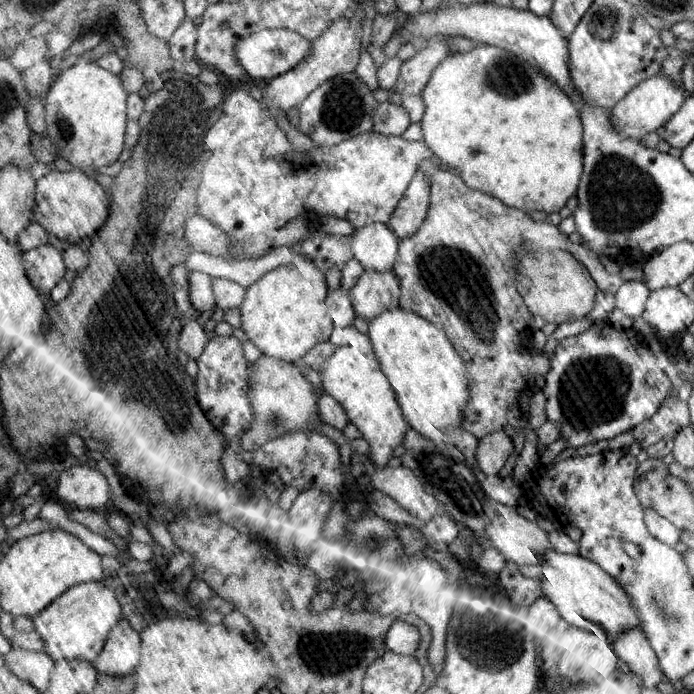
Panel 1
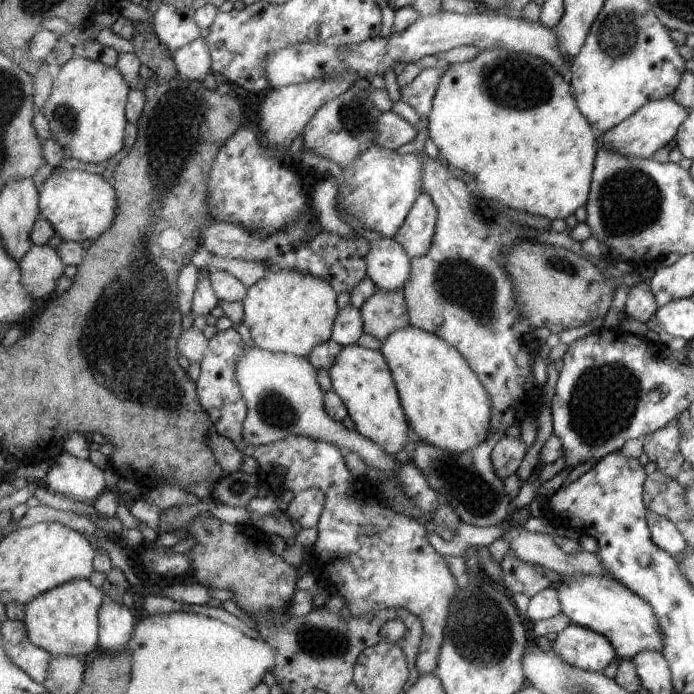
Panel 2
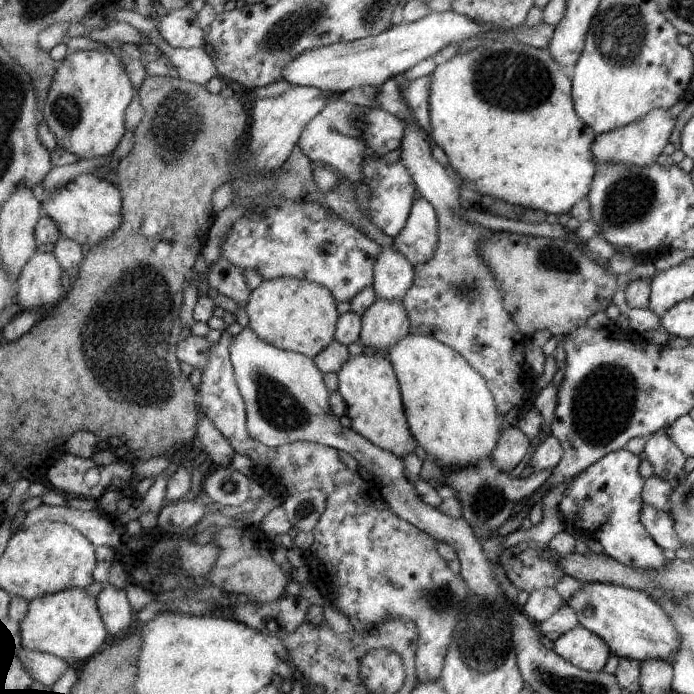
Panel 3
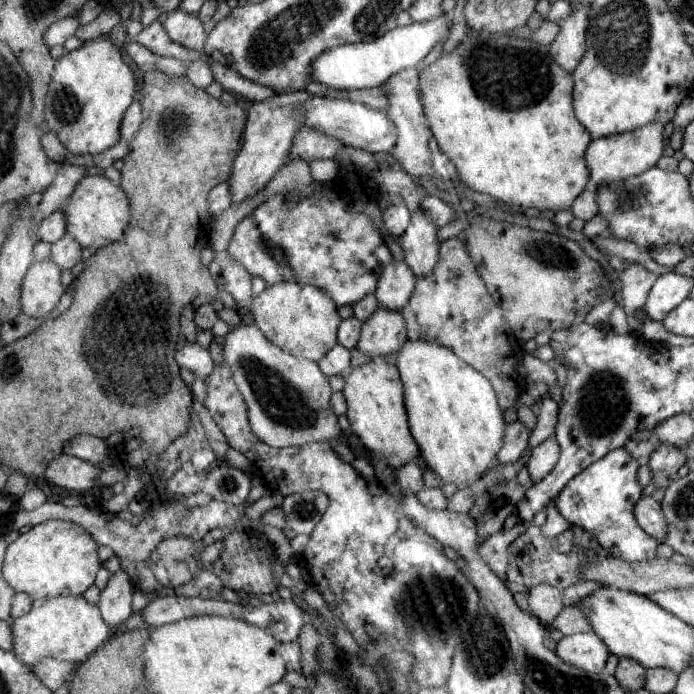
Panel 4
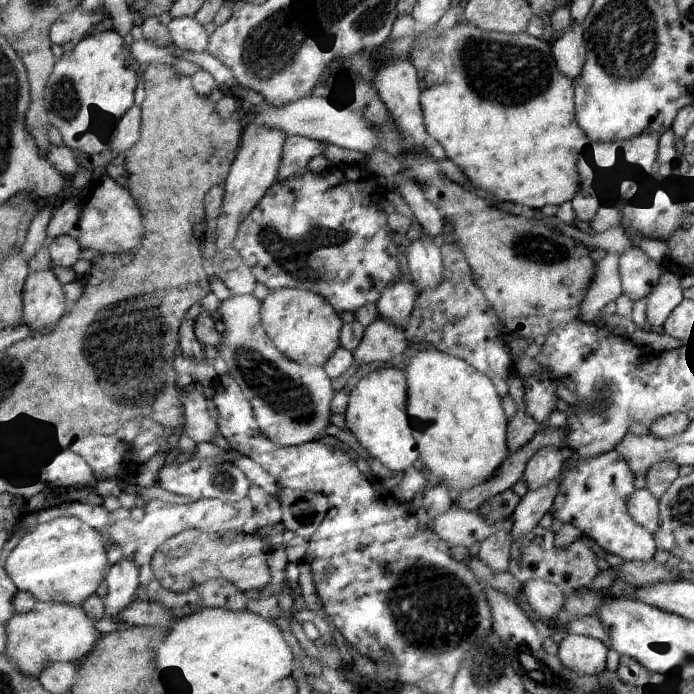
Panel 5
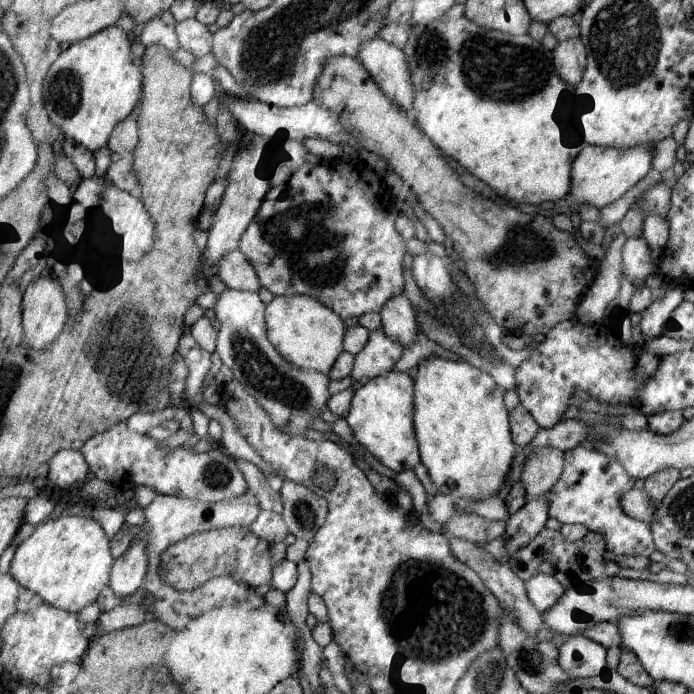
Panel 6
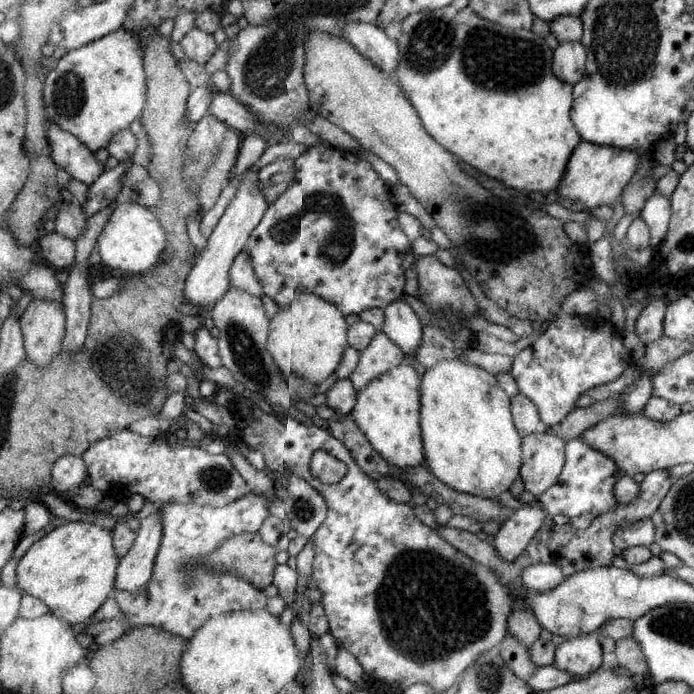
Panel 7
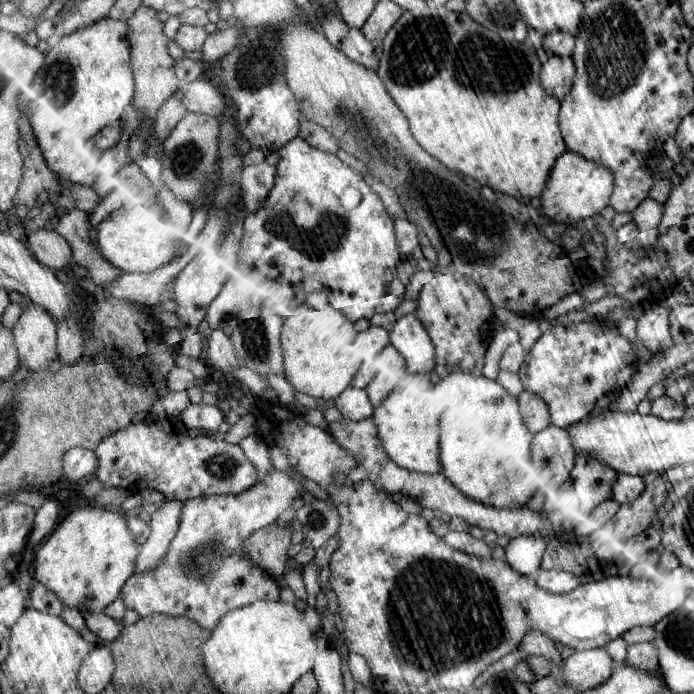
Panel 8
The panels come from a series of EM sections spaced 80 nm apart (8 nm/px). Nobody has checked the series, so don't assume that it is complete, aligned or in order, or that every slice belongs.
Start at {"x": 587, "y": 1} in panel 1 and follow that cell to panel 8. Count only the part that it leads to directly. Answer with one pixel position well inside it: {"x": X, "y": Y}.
{"x": 559, "y": 76}

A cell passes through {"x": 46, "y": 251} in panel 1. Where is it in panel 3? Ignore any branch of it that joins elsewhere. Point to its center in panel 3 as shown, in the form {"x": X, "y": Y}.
{"x": 40, "y": 285}

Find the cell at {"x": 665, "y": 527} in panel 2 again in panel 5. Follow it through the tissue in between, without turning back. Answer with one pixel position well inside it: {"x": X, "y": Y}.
{"x": 643, "y": 506}

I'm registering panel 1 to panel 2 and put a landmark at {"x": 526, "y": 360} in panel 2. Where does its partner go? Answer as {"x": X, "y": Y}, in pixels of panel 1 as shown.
{"x": 516, "y": 350}

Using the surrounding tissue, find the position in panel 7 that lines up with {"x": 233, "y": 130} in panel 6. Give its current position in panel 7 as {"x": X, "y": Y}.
{"x": 234, "y": 137}

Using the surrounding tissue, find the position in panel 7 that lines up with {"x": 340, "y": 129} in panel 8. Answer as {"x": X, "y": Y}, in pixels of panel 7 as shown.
{"x": 351, "y": 122}

